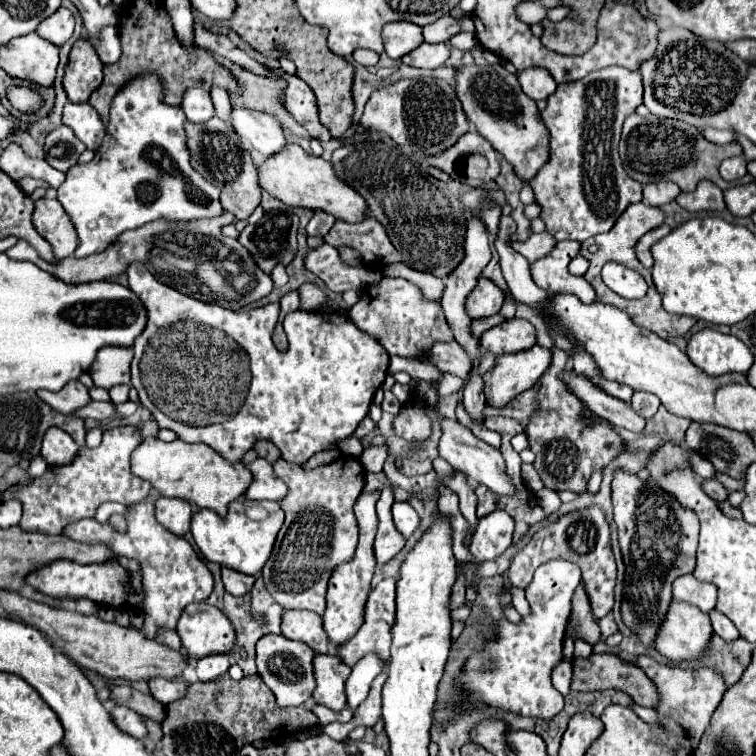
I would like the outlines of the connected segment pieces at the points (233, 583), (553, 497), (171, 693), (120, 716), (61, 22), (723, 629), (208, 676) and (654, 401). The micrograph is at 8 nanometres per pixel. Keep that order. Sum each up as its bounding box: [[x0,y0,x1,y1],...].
[[222,568,254,596],[536,488,562,514],[148,678,190,706],[110,706,146,740],[36,8,74,46],[710,608,740,640],[196,654,230,682],[630,392,660,418]]

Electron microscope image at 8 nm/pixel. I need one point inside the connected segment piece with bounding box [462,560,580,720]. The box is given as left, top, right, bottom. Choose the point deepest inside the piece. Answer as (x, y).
(513, 671)

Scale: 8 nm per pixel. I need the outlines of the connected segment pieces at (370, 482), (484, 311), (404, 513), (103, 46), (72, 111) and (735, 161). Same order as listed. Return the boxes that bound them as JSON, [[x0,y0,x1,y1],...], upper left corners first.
[[364,472,388,492],[466,276,504,318],[392,502,418,538],[96,26,122,64],[62,102,106,150],[720,156,748,182]]

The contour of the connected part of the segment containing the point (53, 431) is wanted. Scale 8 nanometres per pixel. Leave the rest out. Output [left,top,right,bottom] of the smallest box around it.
[40,428,78,466]

